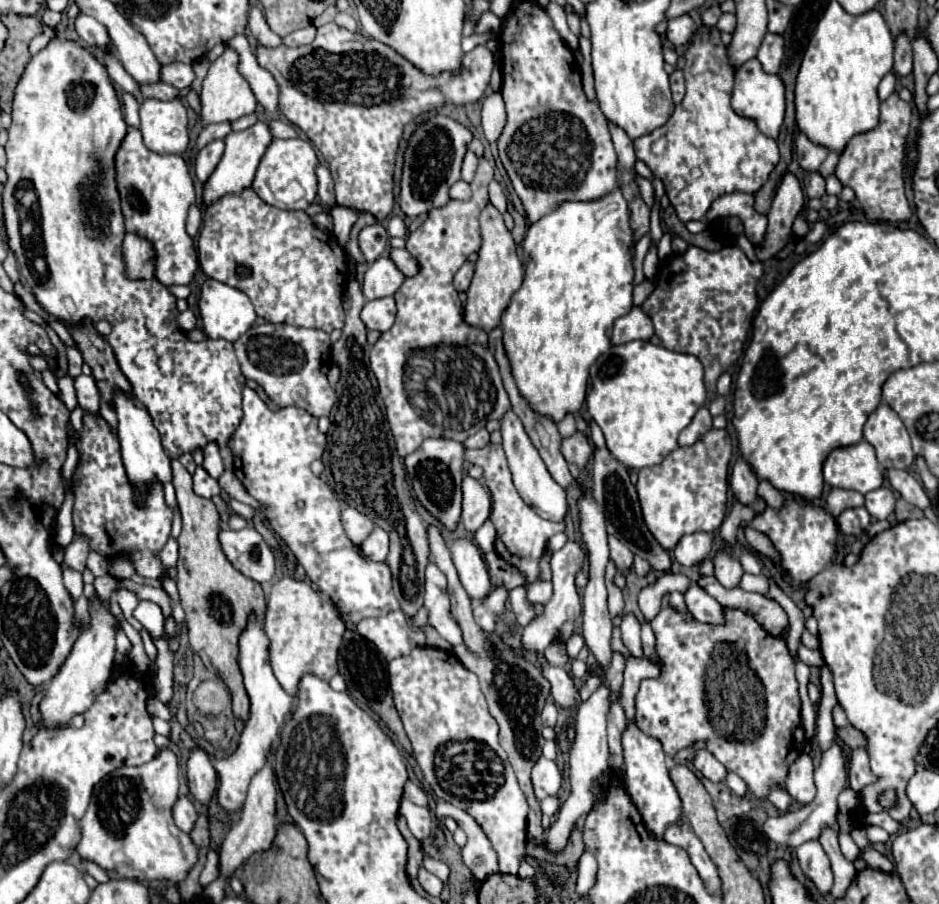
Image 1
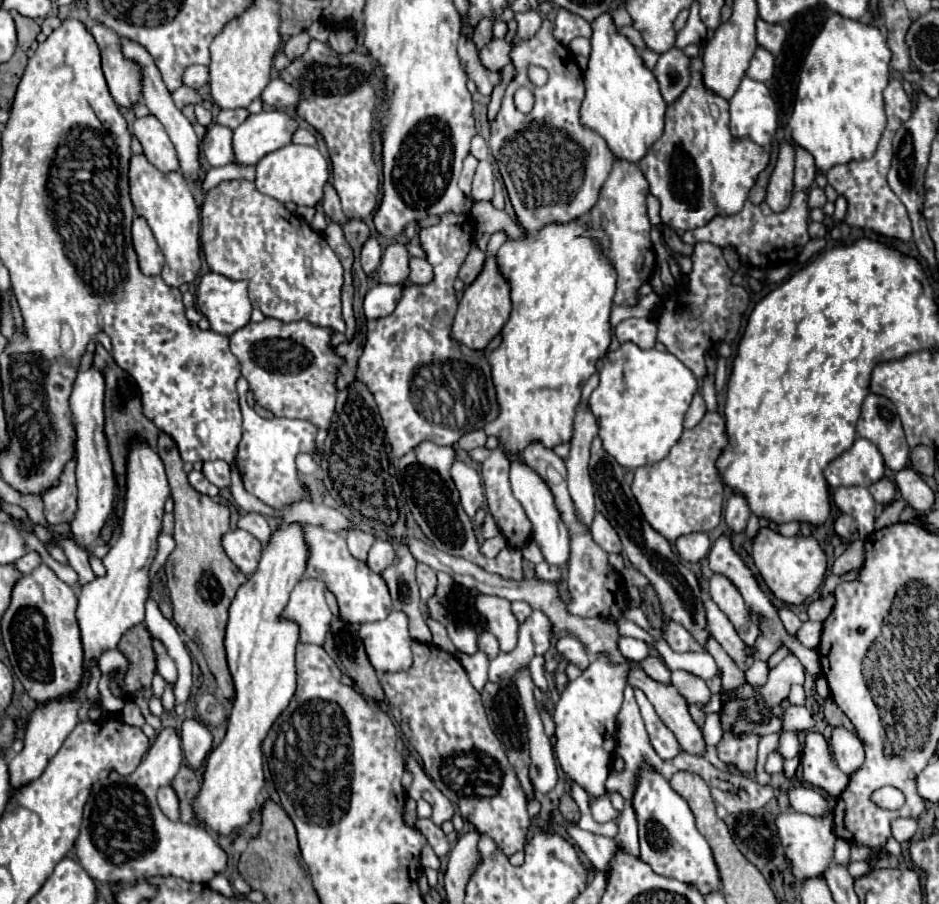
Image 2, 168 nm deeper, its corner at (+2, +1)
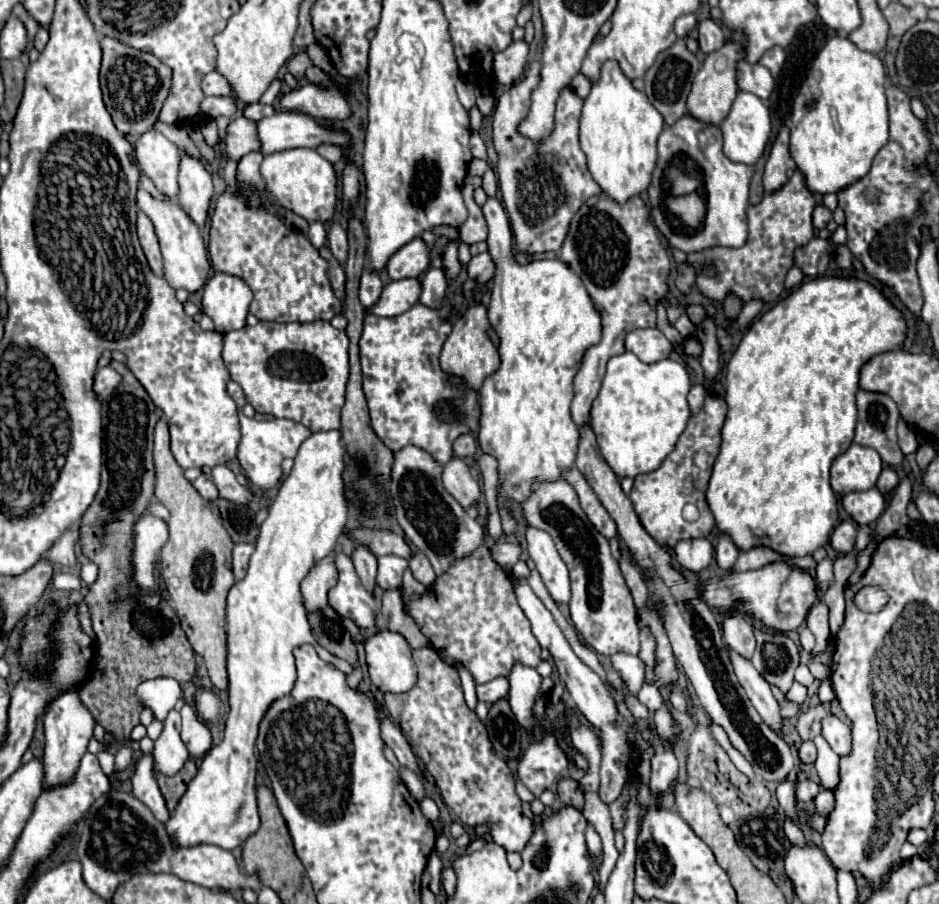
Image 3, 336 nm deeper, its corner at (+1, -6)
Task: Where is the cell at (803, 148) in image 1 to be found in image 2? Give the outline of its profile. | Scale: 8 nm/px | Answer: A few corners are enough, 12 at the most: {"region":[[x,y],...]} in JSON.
{"region":[[797,147],[793,197],[685,231],[683,243],[733,247],[745,267],[793,261],[809,241],[813,157]]}

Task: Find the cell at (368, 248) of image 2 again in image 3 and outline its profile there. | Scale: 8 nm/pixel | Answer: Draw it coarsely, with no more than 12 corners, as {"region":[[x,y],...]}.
{"region":[[370,266],[360,282],[360,302],[372,306],[382,292],[382,280]]}

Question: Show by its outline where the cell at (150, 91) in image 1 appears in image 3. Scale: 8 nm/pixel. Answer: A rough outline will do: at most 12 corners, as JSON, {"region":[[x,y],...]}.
{"region":[[226,96],[204,98],[200,110],[206,116],[232,116],[236,100]]}

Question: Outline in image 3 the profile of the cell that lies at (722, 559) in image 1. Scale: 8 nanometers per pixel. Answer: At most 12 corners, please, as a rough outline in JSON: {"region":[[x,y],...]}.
{"region":[[730,612],[722,620],[728,646],[750,658],[756,646],[752,624]]}

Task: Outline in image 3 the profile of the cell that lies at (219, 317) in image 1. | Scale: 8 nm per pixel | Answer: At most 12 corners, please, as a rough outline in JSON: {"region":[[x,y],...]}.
{"region":[[230,274],[204,284],[202,312],[216,332],[246,326],[252,292]]}

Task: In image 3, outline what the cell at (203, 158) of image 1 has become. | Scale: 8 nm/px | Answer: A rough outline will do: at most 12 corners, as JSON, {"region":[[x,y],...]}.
{"region":[[234,118],[226,128],[228,160],[258,150],[256,122]]}

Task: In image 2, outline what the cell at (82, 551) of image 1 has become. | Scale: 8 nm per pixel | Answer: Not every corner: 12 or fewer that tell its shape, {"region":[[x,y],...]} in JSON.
{"region":[[81,371],[69,399],[77,427],[79,509],[71,531],[93,545],[113,511],[103,433],[105,379]]}

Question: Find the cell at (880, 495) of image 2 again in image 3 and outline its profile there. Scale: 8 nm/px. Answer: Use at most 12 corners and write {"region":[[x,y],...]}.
{"region":[[884,468],[876,488],[880,494],[890,496],[898,486],[898,474]]}

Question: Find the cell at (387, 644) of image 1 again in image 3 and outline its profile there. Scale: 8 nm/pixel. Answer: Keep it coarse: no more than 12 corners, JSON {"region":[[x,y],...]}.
{"region":[[380,630],[364,642],[370,680],[382,692],[416,684],[410,644]]}

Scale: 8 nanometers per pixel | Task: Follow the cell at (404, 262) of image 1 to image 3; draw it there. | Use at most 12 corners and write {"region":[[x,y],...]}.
{"region":[[428,268],[420,278],[420,302],[438,308],[448,280],[440,268]]}

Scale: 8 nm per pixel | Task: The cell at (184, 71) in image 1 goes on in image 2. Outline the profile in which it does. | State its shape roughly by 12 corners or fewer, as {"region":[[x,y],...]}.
{"region":[[205,65],[185,69],[183,81],[193,89],[209,83]]}

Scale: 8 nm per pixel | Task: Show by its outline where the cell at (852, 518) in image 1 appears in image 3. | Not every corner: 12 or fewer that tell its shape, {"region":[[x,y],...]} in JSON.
{"region":[[842,522],[834,528],[830,544],[836,552],[852,552],[856,526]]}

